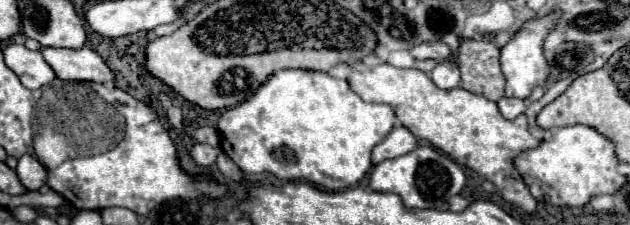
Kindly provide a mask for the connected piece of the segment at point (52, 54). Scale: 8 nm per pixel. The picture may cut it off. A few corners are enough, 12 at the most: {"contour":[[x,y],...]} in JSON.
{"contour":[[90,47],[42,49],[56,77],[114,83],[112,69]]}

